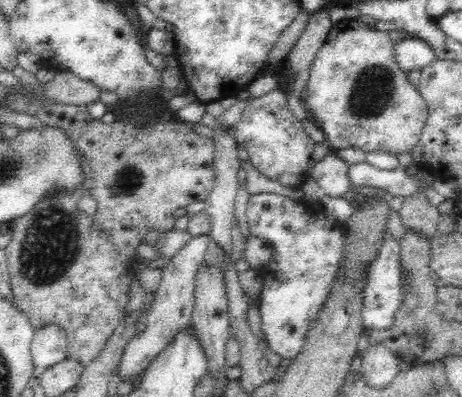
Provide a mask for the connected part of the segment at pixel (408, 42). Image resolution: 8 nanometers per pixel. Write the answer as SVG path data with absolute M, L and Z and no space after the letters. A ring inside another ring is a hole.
M407 36L394 44L393 56L397 66L408 73L421 70L436 59L433 49L424 40Z

